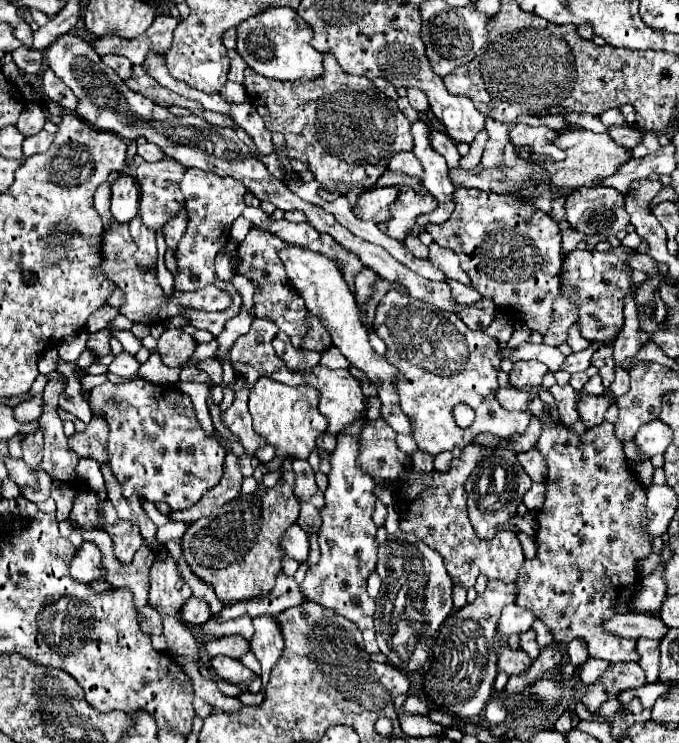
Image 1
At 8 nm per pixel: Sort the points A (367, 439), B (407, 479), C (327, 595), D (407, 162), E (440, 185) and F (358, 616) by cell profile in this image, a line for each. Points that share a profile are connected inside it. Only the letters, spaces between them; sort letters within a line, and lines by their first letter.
A B
C F
D
E

